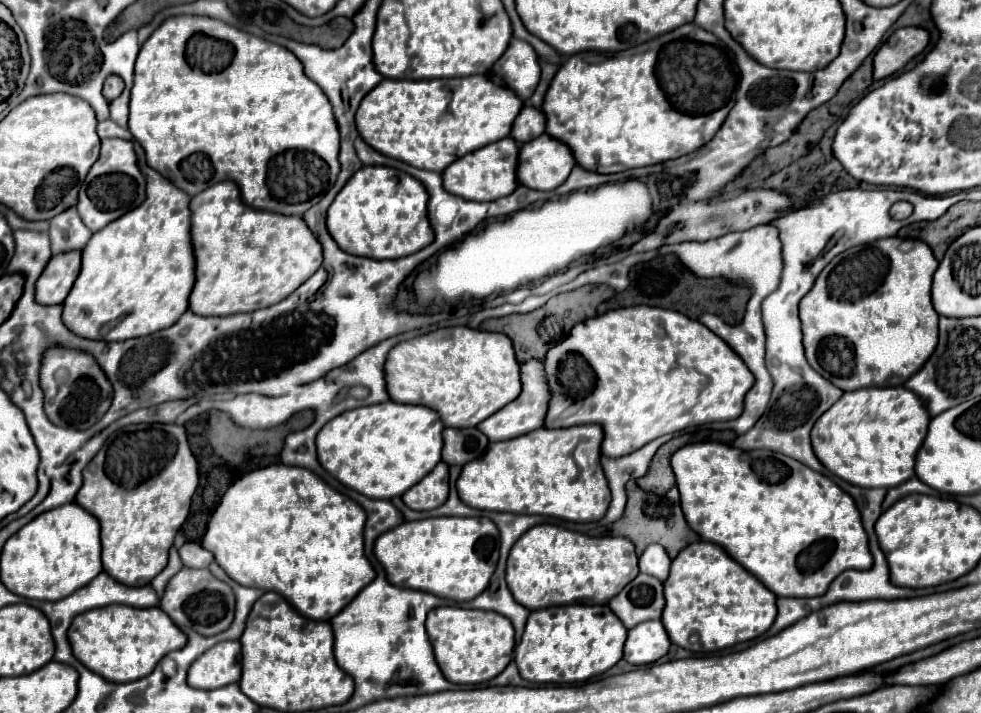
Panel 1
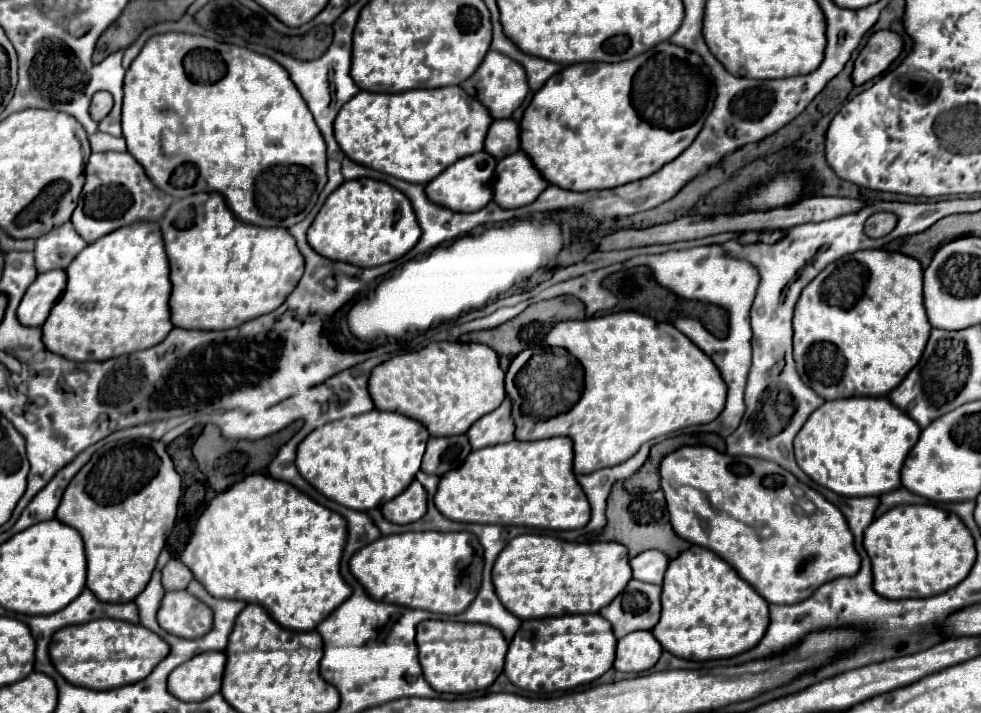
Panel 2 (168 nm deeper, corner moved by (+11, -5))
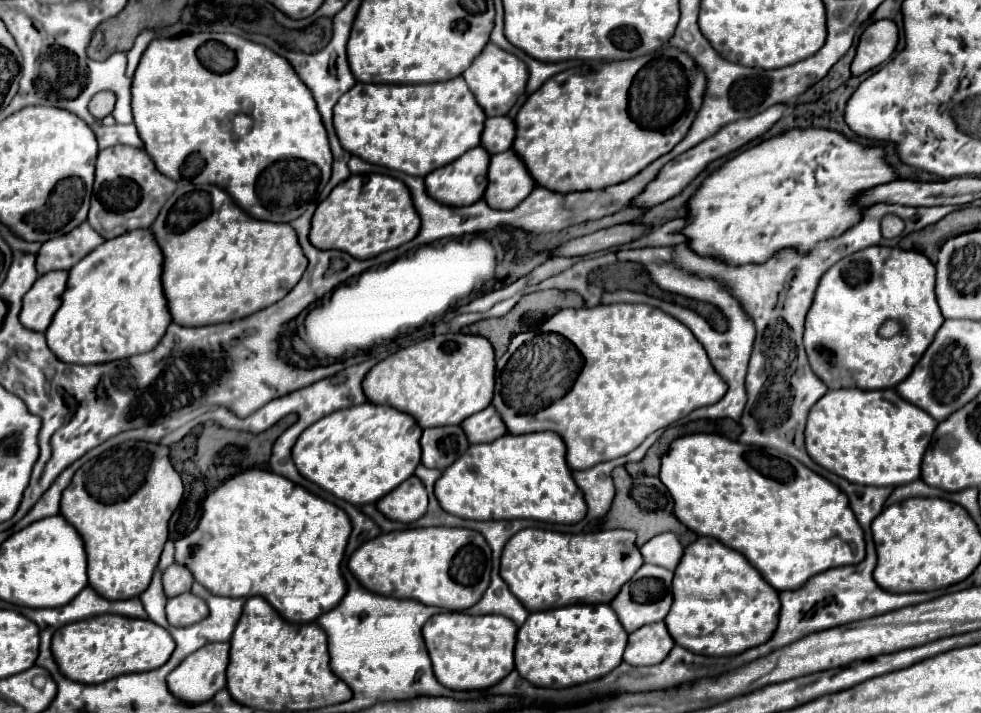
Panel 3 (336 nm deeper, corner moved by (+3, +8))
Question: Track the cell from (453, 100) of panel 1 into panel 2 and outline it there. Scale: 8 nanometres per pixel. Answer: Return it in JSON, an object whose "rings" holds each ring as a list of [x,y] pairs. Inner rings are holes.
{"rings":[[[458,85],[442,87],[442,89],[412,89],[396,95],[370,93],[360,91],[348,103],[342,105],[336,121],[334,121],[334,137],[348,159],[358,165],[388,173],[398,179],[406,179],[408,183],[430,183],[438,177],[450,163],[466,155],[474,155],[482,151],[486,131],[492,123],[490,113],[482,103],[466,95]]]}

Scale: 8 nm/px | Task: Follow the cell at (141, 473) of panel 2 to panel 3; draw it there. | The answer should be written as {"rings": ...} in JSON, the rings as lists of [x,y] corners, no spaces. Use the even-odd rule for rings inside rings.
{"rings":[[[124,442],[76,470],[70,486],[62,492],[60,514],[74,526],[86,544],[88,584],[108,600],[126,600],[142,594],[158,566],[160,552],[168,540],[168,520],[180,506],[184,484],[170,462],[170,448],[154,442]]]}

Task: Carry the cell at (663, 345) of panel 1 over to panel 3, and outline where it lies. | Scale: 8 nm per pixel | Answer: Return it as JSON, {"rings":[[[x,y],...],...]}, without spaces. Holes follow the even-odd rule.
{"rings":[[[610,304],[610,306],[596,306],[596,308],[578,308],[578,310],[560,310],[550,320],[542,324],[542,328],[532,336],[532,332],[522,332],[512,338],[506,354],[498,360],[496,366],[496,392],[494,392],[494,406],[502,414],[502,420],[506,422],[506,428],[510,434],[528,434],[528,432],[542,432],[552,430],[562,436],[568,448],[568,466],[572,470],[584,470],[598,462],[620,458],[628,452],[632,452],[636,446],[642,444],[646,436],[652,432],[670,426],[678,418],[690,414],[692,410],[698,410],[700,406],[712,406],[726,394],[726,384],[722,382],[722,376],[716,374],[714,366],[710,364],[710,358],[704,350],[704,346],[694,338],[690,328],[686,328],[680,320],[672,318],[670,314],[662,312],[660,308],[652,308],[648,304]]]}

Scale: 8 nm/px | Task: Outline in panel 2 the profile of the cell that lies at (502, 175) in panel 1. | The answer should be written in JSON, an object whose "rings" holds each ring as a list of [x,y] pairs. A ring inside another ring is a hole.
{"rings":[[[486,151],[462,157],[460,161],[450,165],[446,171],[442,171],[442,175],[432,179],[424,187],[424,191],[426,191],[426,195],[428,195],[428,199],[432,203],[438,203],[442,207],[450,207],[452,211],[462,211],[462,213],[466,213],[466,211],[480,211],[492,199],[494,167],[496,167],[496,159],[490,157]]]}

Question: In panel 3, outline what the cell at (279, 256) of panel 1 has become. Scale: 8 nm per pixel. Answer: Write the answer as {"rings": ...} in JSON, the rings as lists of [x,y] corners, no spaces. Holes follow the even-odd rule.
{"rings":[[[214,184],[180,186],[168,198],[150,228],[164,252],[162,284],[168,308],[172,320],[182,326],[206,326],[250,316],[252,312],[282,300],[296,286],[308,266],[298,236],[290,224],[264,222],[248,216],[234,204],[226,190]]]}

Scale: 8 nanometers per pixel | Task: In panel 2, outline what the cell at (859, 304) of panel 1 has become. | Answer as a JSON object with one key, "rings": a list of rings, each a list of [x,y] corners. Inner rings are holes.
{"rings":[[[856,251],[830,263],[802,291],[794,311],[794,361],[802,381],[826,401],[848,397],[886,397],[920,361],[930,337],[922,299],[922,267],[902,253]]]}

